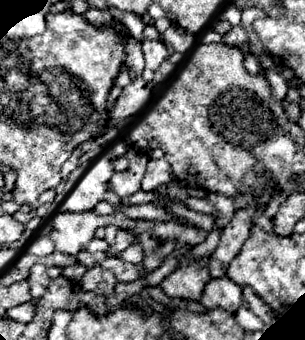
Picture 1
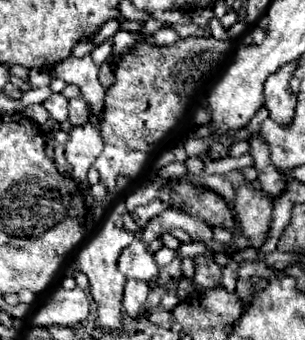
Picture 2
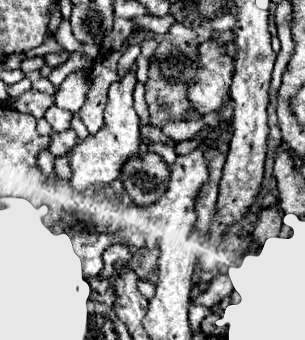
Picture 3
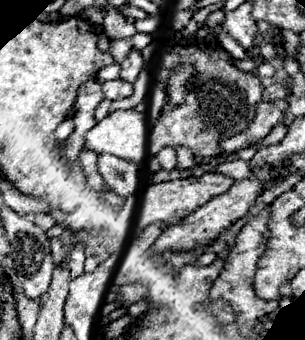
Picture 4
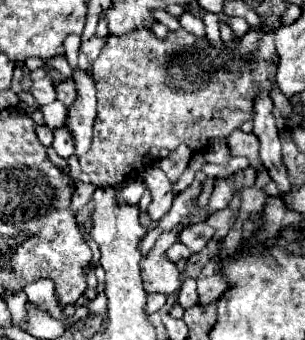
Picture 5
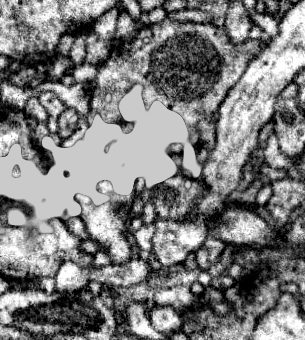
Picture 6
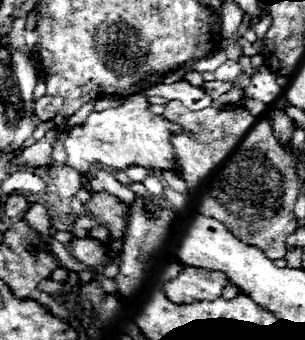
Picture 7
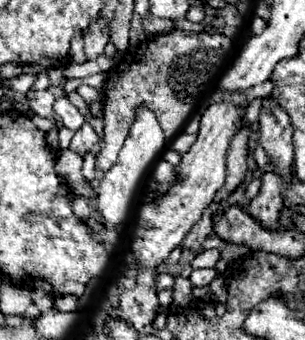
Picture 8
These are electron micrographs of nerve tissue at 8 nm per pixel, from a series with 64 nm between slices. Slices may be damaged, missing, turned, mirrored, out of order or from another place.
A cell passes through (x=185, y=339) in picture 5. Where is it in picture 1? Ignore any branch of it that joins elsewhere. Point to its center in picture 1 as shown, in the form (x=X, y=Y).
(x=38, y=281)

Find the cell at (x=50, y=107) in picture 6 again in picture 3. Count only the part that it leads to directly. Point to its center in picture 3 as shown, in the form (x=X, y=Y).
(x=61, y=120)

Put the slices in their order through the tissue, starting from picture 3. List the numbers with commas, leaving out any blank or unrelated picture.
3, 4, 8, 6, 7, 2, 1, 5

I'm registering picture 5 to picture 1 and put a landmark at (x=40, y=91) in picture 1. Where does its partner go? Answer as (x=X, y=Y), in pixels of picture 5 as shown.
(x=3, y=203)

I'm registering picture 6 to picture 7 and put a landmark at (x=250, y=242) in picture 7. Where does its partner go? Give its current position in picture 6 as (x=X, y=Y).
(x=245, y=67)

